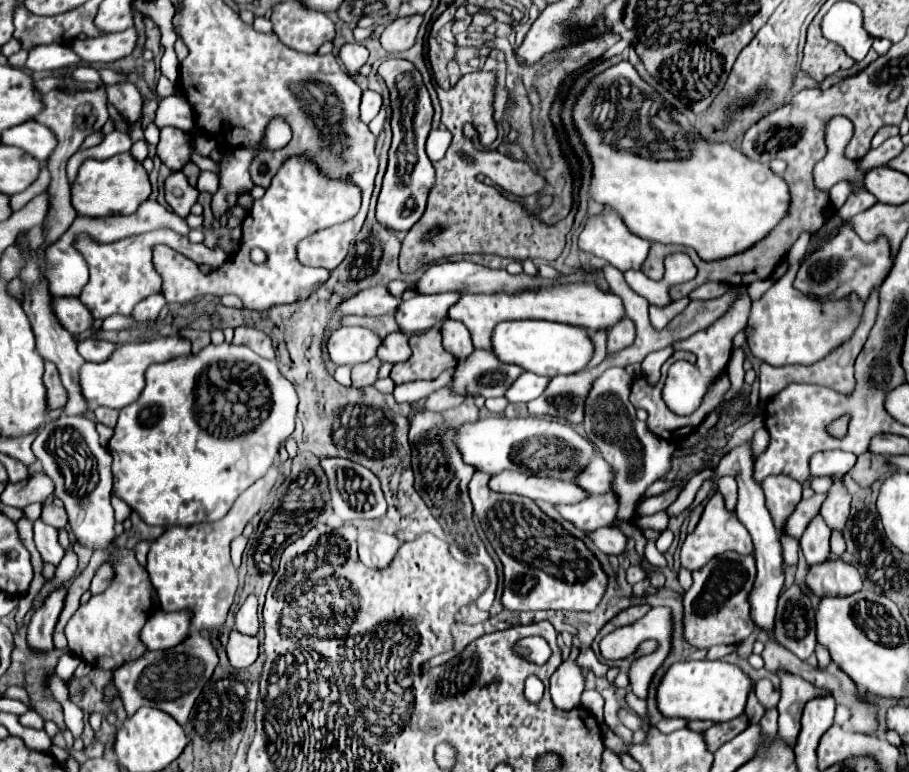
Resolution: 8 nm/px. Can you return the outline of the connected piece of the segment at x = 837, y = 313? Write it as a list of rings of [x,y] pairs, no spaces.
[[[808,233],[800,235],[786,256],[788,272],[778,278],[758,302],[752,302],[752,312],[746,326],[750,350],[756,358],[774,366],[814,364],[816,360],[822,360],[822,356],[828,356],[832,348],[838,348],[844,340],[848,340],[848,336],[852,336],[856,324],[860,324],[860,316],[864,314],[866,302],[856,294],[850,294],[842,300],[818,300],[800,294],[792,286],[810,239]]]

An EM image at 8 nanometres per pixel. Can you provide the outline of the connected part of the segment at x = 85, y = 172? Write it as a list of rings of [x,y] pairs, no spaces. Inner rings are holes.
[[[130,152],[112,156],[108,160],[94,160],[88,158],[80,166],[78,178],[72,186],[72,206],[76,208],[78,214],[82,216],[92,216],[92,218],[104,218],[104,216],[128,216],[138,210],[138,206],[148,200],[152,192],[150,178],[142,162],[138,162]]]

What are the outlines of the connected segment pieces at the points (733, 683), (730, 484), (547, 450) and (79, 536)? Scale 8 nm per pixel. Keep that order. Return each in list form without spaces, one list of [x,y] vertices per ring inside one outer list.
[[[686,660],[668,668],[658,688],[658,708],[664,716],[682,716],[688,720],[728,722],[742,716],[748,696],[752,692],[752,678],[736,664],[722,660]]]
[[[734,476],[720,478],[720,482],[716,484],[716,490],[724,496],[726,508],[734,510],[736,508],[736,496],[738,496],[738,482],[736,482],[736,478]]]
[[[494,416],[464,424],[458,428],[456,446],[460,448],[466,464],[472,464],[490,476],[502,470],[514,470],[568,480],[568,476],[580,474],[588,466],[588,460],[596,456],[596,446],[580,432],[576,434],[572,424],[536,416],[512,420],[506,416]]]
[[[66,416],[46,422],[32,444],[32,452],[42,462],[42,470],[54,482],[54,496],[64,502],[70,530],[76,540],[88,548],[104,550],[114,542],[114,508],[110,504],[112,492],[112,456],[108,448],[100,446],[94,422],[84,416]]]

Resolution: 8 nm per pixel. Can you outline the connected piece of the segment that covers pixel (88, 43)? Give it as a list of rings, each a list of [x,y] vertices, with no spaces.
[[[128,28],[124,32],[116,32],[116,34],[104,34],[98,38],[86,38],[86,40],[74,40],[70,44],[70,48],[84,60],[90,64],[96,62],[112,62],[118,58],[124,58],[132,52],[136,42],[136,30]]]

